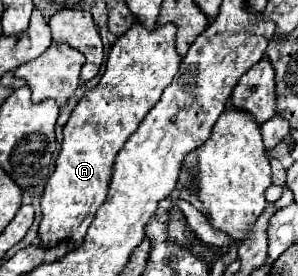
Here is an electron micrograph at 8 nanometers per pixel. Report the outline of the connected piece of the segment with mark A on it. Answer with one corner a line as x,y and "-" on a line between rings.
135,22
113,44
99,84
89,90
71,112
71,118
63,128
63,144
55,172
41,198
43,220
39,224
39,240
43,248
53,248
61,242
69,242
71,248
77,248
85,238
97,208
107,198
113,158
179,70
181,58
175,50
175,34
177,28
173,24
157,26
149,32

